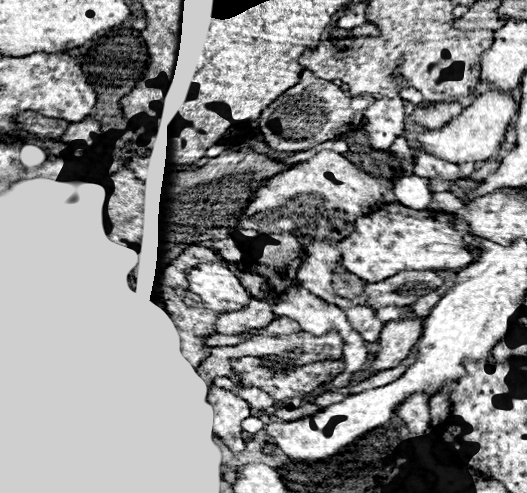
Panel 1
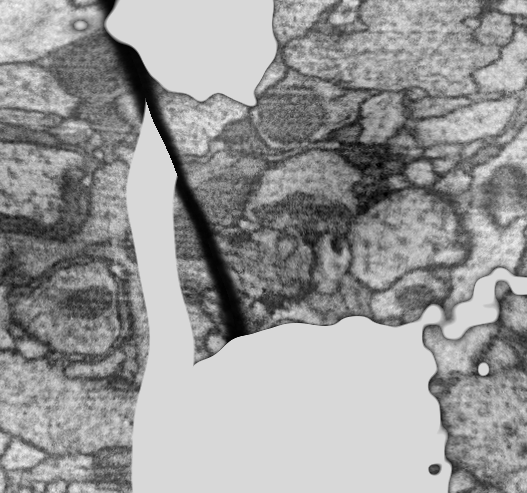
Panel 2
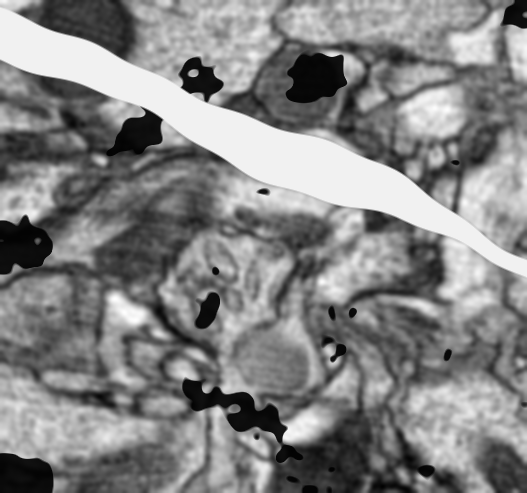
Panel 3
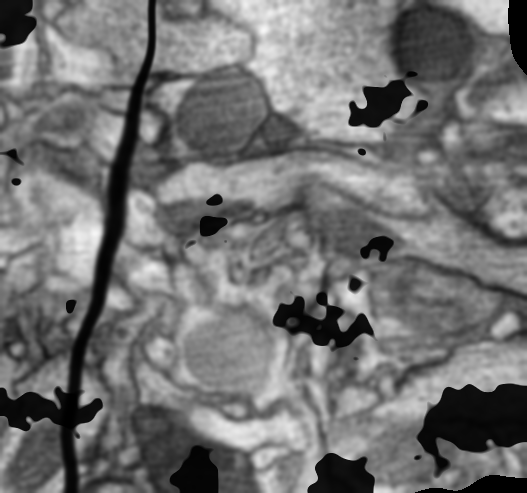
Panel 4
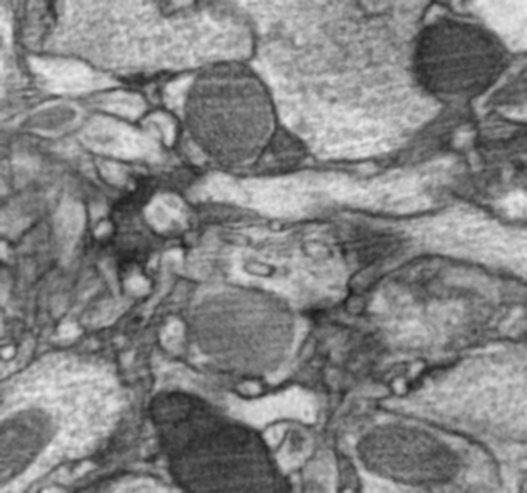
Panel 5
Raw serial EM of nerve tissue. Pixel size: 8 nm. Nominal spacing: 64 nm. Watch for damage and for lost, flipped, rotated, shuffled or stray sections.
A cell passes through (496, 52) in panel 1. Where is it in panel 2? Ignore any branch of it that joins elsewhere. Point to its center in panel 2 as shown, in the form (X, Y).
(525, 55)

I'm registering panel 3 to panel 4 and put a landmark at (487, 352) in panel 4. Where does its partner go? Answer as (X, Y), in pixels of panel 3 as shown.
(7, 378)

